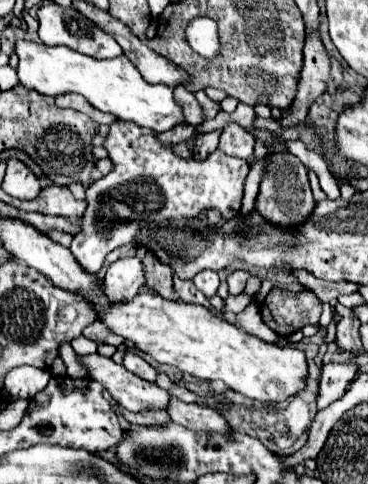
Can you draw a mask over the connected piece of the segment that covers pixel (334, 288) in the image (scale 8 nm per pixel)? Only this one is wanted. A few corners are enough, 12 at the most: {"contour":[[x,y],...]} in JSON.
{"contour":[[288,269],[322,303],[352,293],[350,283],[328,283],[306,273]]}

